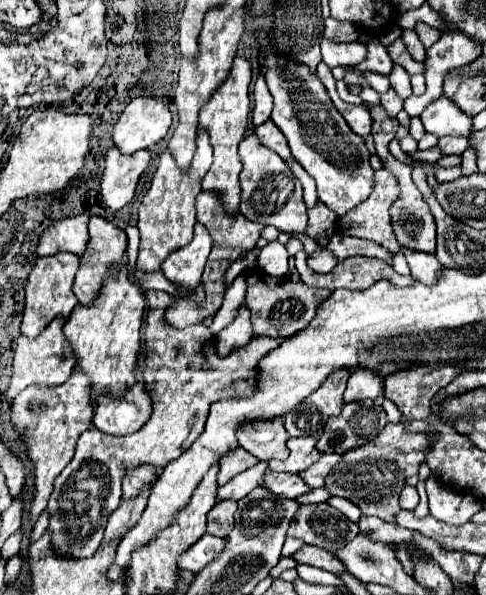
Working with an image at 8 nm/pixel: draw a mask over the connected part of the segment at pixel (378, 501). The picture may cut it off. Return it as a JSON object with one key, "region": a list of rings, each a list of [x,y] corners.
{"region":[[[401,419],[399,423],[387,423],[381,435],[375,437],[371,443],[347,451],[343,455],[343,461],[335,465],[331,475],[325,479],[325,487],[329,489],[329,493],[349,499],[363,511],[363,515],[375,515],[385,523],[395,523],[395,517],[401,511],[399,493],[407,485],[407,477],[417,475],[419,465],[425,463],[427,447],[435,443],[435,435],[409,433],[405,429],[407,425],[409,419]]]}

